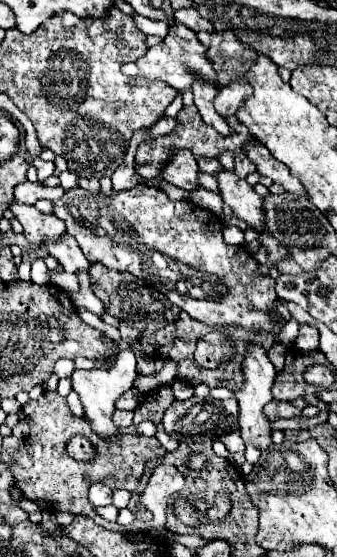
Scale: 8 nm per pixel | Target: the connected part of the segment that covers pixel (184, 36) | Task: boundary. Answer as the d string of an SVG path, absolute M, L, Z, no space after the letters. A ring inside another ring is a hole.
M173 24L165 40L157 46L151 46L145 56L135 62L125 64L125 74L131 78L147 78L147 80L163 80L173 86L177 92L187 92L193 88L197 78L217 84L217 76L211 62L207 60L207 48L197 40L195 32L187 26Z

